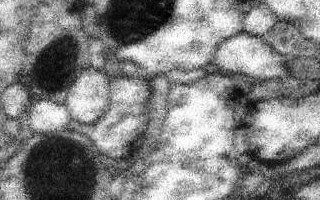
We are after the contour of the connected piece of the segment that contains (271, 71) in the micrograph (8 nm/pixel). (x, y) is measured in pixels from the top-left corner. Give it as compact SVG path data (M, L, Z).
M239 32L237 36L225 40L217 52L215 52L215 58L211 62L211 68L215 72L221 72L225 76L239 76L239 74L245 74L249 78L255 78L257 82L265 82L265 80L287 80L291 76L291 70L289 70L289 64L283 60L283 56L279 52L275 52L265 38L259 38L259 36L251 36L247 32Z

